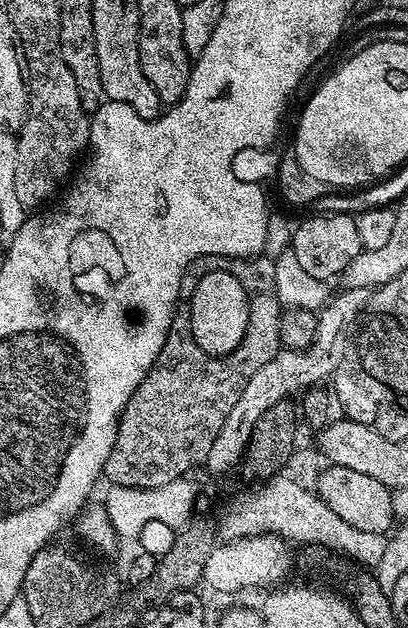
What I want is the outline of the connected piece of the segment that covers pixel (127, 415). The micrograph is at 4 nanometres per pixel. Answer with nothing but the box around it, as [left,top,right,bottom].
[103,296,283,489]

